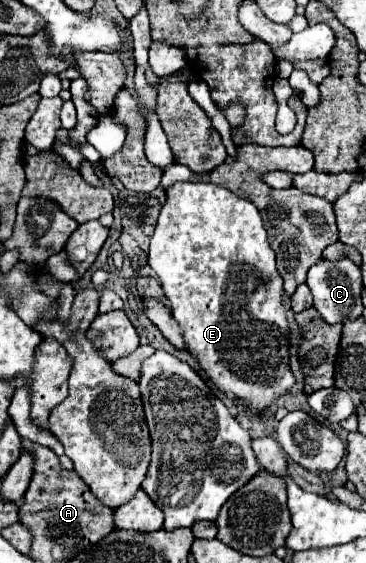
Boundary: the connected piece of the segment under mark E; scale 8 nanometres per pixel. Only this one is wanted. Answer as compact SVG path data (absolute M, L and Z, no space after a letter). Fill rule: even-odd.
M178 181L166 187L166 203L150 239L148 265L160 277L172 317L182 329L186 351L222 393L246 403L248 411L264 411L294 387L282 277L276 269L276 255L268 243L264 221L252 201L214 183Z

